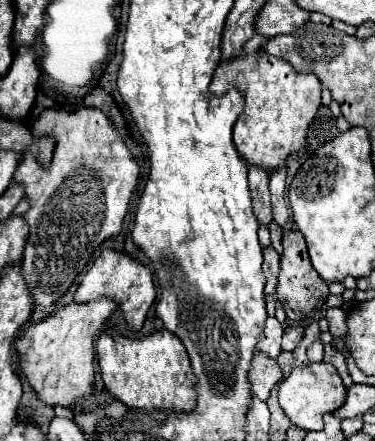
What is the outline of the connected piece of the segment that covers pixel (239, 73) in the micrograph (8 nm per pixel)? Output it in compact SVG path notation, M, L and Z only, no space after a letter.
M255 51L251 55L243 55L231 61L221 61L219 67L215 69L215 77L209 85L211 93L221 97L225 95L231 87L239 89L243 99L245 99L245 109L239 115L235 127L233 127L233 143L235 149L239 151L239 155L243 157L243 161L247 165L263 165L263 169L267 173L277 171L279 167L285 165L285 159L299 151L305 145L305 137L307 137L307 129L309 123L315 119L317 109L321 105L321 83L315 75L305 75L305 73L297 73L287 61L267 55L263 51Z

